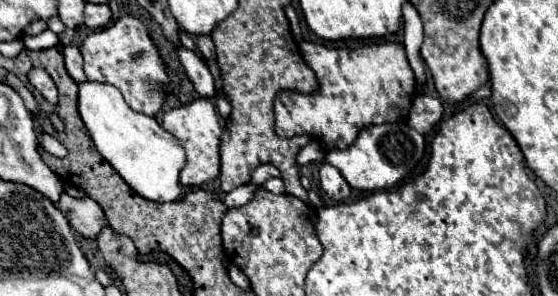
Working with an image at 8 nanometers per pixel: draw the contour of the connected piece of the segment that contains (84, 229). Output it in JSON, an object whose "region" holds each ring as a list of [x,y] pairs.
{"region":[[[67,193],[61,195],[59,203],[57,203],[59,211],[63,211],[63,215],[67,217],[67,221],[71,223],[71,227],[89,239],[95,239],[99,235],[99,231],[107,225],[105,213],[101,211],[101,207],[89,199],[89,197],[81,197],[75,199]]]}

